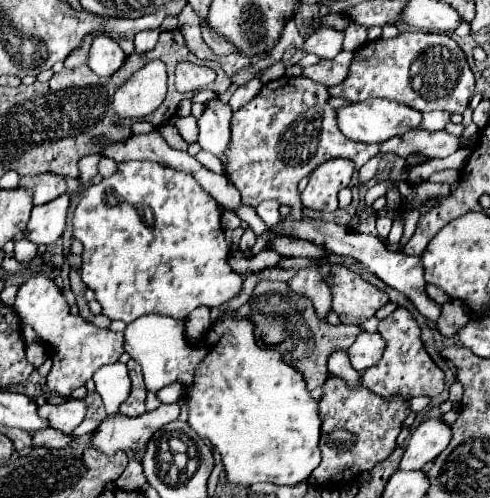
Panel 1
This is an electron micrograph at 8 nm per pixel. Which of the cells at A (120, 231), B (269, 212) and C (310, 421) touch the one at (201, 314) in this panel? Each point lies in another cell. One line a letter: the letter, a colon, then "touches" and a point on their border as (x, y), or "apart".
A: touches (197, 307)
B: apart
C: touches (187, 335)

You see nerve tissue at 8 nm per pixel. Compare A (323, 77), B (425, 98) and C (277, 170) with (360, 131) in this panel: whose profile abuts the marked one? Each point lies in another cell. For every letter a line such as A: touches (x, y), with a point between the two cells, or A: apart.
A: apart
B: touches (390, 99)
C: touches (346, 136)

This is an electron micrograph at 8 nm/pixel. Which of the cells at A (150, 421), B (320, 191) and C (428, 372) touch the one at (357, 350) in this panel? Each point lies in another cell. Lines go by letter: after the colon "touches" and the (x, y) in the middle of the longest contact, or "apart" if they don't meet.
A: apart
B: apart
C: touches (382, 354)

